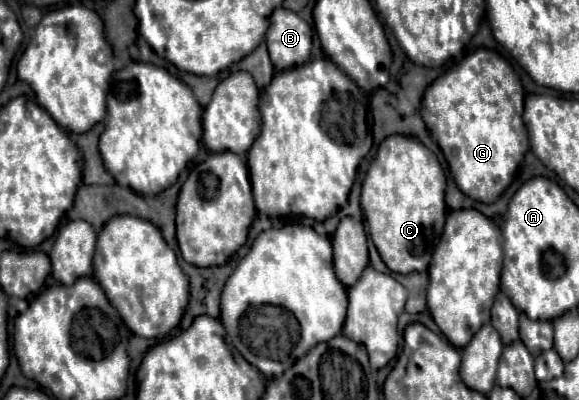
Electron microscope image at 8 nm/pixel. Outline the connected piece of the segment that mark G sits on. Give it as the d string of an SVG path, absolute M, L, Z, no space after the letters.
M477 49L475 53L467 55L459 67L441 75L427 87L421 107L423 121L433 139L439 143L455 183L471 199L493 203L517 175L523 157L529 149L527 129L522 119L524 102L525 91L513 67L499 53L489 49Z

